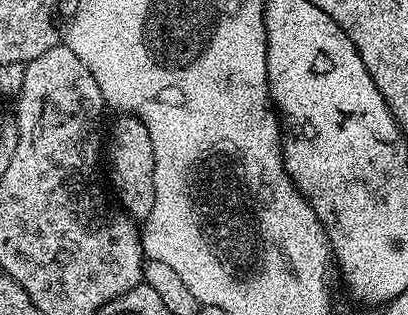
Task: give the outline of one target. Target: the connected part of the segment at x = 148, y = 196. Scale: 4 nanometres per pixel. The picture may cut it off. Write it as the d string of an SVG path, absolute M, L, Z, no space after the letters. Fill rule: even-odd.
M123 115L118 120L105 145L105 173L111 176L111 185L115 188L114 200L123 212L136 222L143 223L146 222L149 211L153 211L155 198L153 143L149 139L149 131L145 131L145 123L141 123L136 117Z

